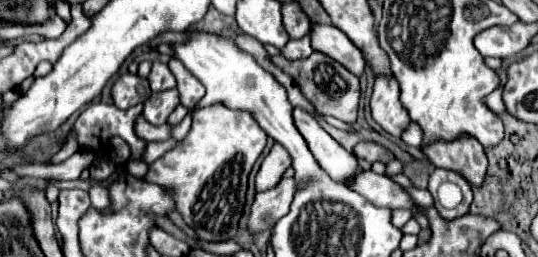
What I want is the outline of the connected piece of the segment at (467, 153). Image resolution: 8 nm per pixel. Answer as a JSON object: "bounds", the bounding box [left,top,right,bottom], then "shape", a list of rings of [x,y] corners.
{"bounds":[422,134,488,186],"shape":[[[462,134],[462,138],[456,138],[454,142],[432,142],[422,150],[436,168],[456,170],[472,186],[480,186],[486,176],[488,160],[484,146],[468,134]]]}

